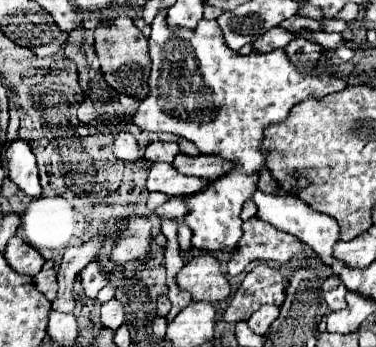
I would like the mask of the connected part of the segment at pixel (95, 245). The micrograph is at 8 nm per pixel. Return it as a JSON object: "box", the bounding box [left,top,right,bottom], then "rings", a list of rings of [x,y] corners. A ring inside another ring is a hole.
{"box":[52,232,104,312],"rings":[[[98,232],[90,242],[82,244],[82,246],[70,246],[66,248],[64,252],[64,258],[62,258],[62,264],[60,264],[60,270],[58,270],[58,296],[56,300],[52,302],[52,308],[56,310],[64,310],[64,312],[72,312],[74,310],[74,298],[72,298],[72,284],[76,280],[76,274],[86,266],[90,264],[98,250],[102,248],[104,244],[104,232]]]}

